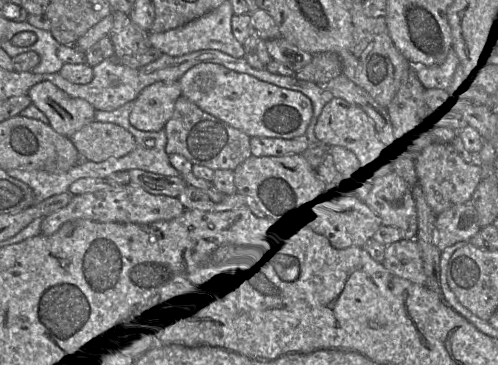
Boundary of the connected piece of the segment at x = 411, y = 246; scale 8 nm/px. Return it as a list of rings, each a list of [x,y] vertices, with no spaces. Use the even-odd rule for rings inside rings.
[[[401,239],[387,246],[382,264],[400,278],[418,285],[426,284],[421,252],[415,239]]]

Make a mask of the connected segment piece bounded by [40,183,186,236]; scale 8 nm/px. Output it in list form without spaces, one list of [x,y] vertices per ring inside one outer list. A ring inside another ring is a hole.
[[[126,184],[121,191],[99,190],[85,194],[73,195],[65,207],[45,216],[40,226],[41,234],[54,234],[64,223],[75,219],[96,222],[150,224],[156,221],[172,220],[180,216],[186,208],[178,197],[155,195],[140,186]]]

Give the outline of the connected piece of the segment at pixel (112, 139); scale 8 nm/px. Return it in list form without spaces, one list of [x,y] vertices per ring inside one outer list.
[[[96,120],[75,132],[70,140],[79,153],[79,162],[81,156],[93,162],[119,158],[136,147],[136,139],[129,131],[117,124]]]

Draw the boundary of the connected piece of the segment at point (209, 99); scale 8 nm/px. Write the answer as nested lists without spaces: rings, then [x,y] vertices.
[[[201,62],[183,74],[178,82],[184,97],[249,137],[293,139],[303,136],[313,115],[311,100],[301,92],[232,71],[221,64]]]

